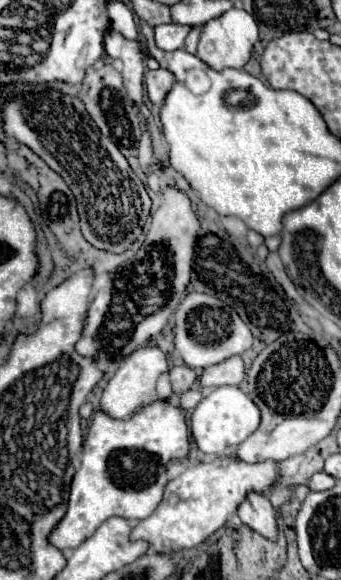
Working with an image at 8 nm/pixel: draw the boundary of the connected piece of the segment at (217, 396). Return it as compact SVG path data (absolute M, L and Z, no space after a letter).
M219 386L209 392L191 414L193 438L201 452L221 456L241 444L259 428L259 408L237 386Z

